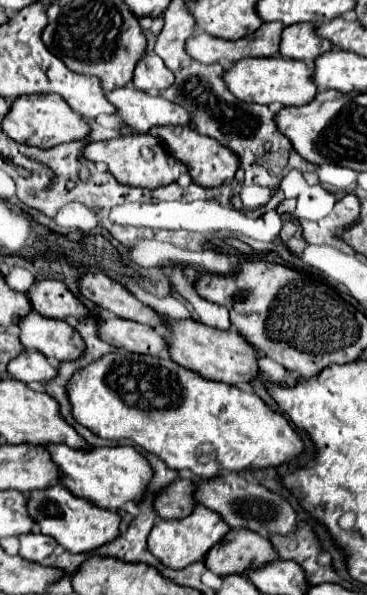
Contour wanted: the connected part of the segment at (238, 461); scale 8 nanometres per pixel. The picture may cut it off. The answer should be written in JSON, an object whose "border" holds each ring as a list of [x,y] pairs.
{"border":[[[115,350],[89,364],[85,370],[79,370],[67,388],[73,406],[73,418],[93,434],[107,440],[127,438],[139,444],[143,450],[157,454],[169,468],[191,470],[197,478],[207,480],[227,472],[277,468],[297,462],[297,458],[305,452],[301,434],[283,414],[271,410],[255,392],[205,380],[197,372],[175,364],[167,356],[135,356],[131,352]]]}

